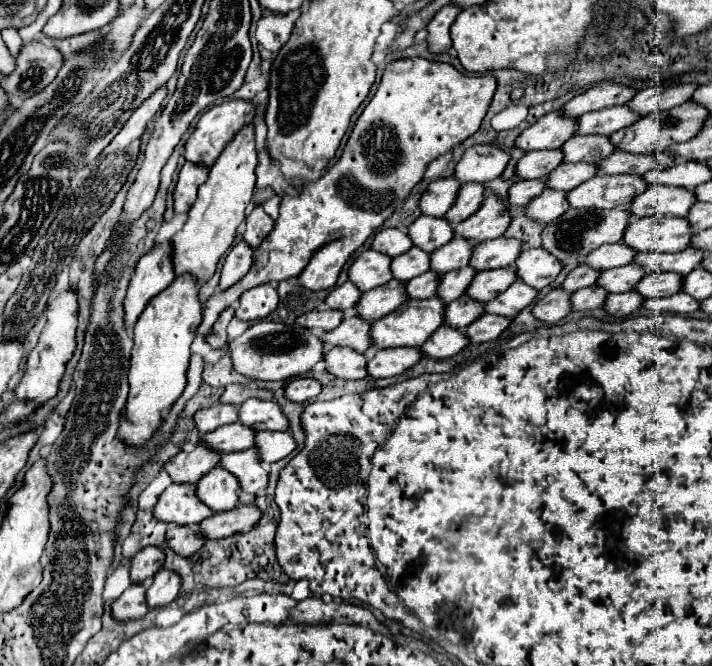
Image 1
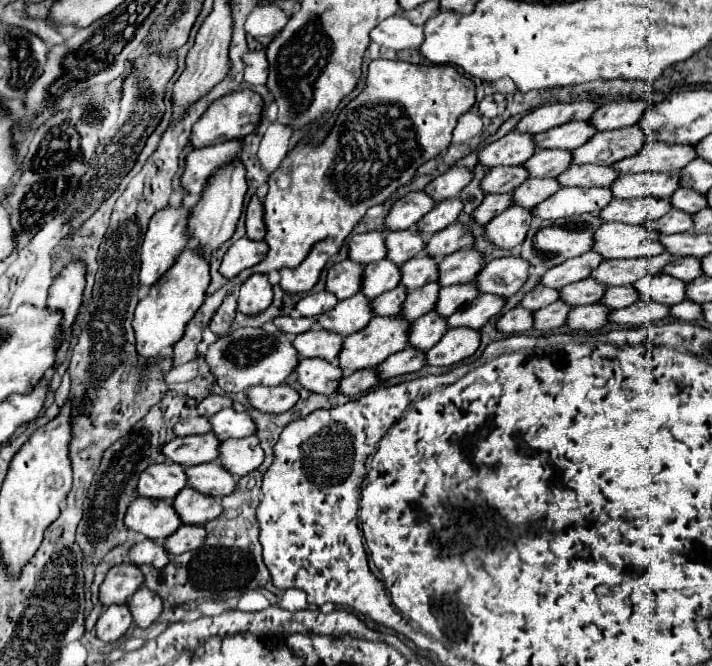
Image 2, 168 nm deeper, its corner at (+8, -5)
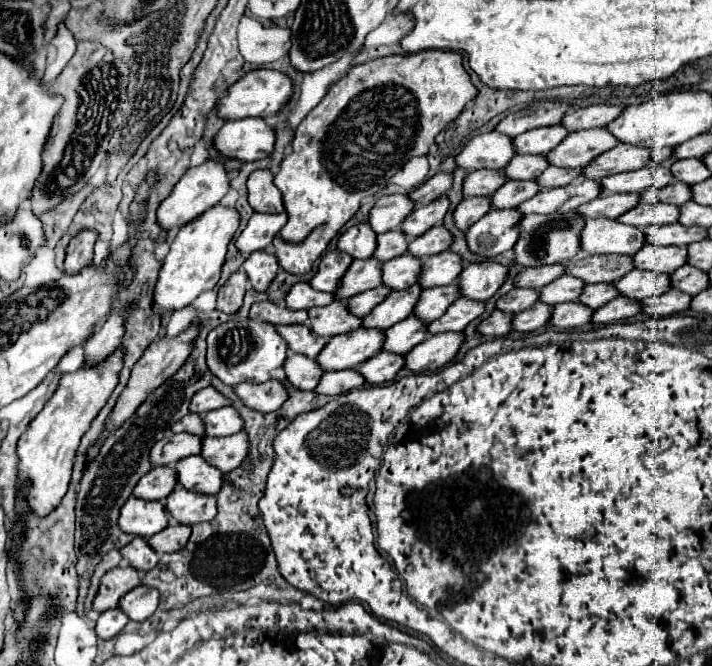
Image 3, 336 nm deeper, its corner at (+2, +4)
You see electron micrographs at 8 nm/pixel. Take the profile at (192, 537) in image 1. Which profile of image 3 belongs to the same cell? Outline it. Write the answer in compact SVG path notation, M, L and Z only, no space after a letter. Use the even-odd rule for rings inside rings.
M136 536L130 544L126 544L124 548L120 548L120 552L122 552L124 558L130 560L130 564L134 568L140 568L140 572L152 570L158 564L158 560L160 560L160 556L152 550L152 546L148 544L148 540L142 538L142 536Z

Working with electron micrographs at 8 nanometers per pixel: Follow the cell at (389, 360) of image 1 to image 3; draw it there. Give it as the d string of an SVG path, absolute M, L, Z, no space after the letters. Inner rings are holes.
M350 368L350 370L342 370L342 372L326 372L316 388L318 394L330 394L330 396L338 396L344 392L350 392L354 388L362 388L364 386L364 376L360 372L356 372L358 368Z

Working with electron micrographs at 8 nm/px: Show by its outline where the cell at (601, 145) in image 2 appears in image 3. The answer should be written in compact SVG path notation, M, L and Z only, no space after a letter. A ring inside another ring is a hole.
M590 128L582 132L572 132L558 144L554 150L548 152L548 160L554 166L562 168L584 168L596 156L608 152L610 148L618 146L620 142L616 136L606 132L606 128Z

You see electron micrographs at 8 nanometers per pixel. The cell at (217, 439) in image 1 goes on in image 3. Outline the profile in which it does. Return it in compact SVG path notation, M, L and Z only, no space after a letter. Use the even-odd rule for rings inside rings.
M170 432L158 444L154 444L154 448L150 450L150 454L152 454L150 460L154 464L174 466L178 460L182 460L186 456L200 454L202 440L204 440L204 436L196 436L196 434L188 434L188 432L180 432L180 434Z

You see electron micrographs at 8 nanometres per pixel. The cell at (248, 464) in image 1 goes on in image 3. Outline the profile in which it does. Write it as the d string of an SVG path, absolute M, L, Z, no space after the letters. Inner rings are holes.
M188 456L180 460L174 470L178 472L178 480L186 490L202 492L202 494L218 494L222 486L222 472L210 466L202 456Z

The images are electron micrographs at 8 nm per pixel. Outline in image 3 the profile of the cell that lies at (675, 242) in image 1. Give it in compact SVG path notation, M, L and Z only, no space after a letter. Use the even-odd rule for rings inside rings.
M586 220L582 230L582 252L586 254L636 254L646 244L646 234L620 220Z

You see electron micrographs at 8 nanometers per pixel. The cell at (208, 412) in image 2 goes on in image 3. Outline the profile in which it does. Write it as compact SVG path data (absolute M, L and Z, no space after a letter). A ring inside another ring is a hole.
M208 386L208 388L194 394L194 398L190 402L190 412L196 412L196 414L204 416L206 412L228 406L228 404L230 404L230 400L226 396L222 396L214 386Z

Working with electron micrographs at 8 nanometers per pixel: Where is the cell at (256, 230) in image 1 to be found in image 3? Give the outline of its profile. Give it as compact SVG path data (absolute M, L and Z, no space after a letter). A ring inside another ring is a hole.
M256 170L248 178L248 202L254 212L282 214L282 196L272 184L274 174L270 170Z

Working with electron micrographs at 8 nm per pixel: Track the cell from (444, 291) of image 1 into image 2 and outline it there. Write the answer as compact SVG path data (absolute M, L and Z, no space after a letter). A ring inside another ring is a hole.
M428 283L420 289L408 291L406 301L404 301L398 317L406 319L406 321L414 321L416 317L422 317L424 313L430 313L436 299L438 299L438 289L440 289L438 283Z

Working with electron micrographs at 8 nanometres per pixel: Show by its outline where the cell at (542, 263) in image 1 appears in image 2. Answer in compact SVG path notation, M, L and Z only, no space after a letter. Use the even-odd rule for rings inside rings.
M502 257L486 263L474 279L480 293L512 297L528 277L528 263L520 257Z

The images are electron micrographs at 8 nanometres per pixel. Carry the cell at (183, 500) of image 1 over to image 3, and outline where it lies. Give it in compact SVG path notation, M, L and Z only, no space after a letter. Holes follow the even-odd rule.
M130 496L120 510L118 524L124 532L152 538L156 532L162 532L168 526L168 512L164 502L150 502Z

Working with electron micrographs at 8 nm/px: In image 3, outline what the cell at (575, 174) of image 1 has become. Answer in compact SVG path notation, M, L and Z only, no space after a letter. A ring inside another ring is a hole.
M508 180L508 184L492 194L492 208L516 208L524 200L536 196L540 190L542 188L536 180Z

